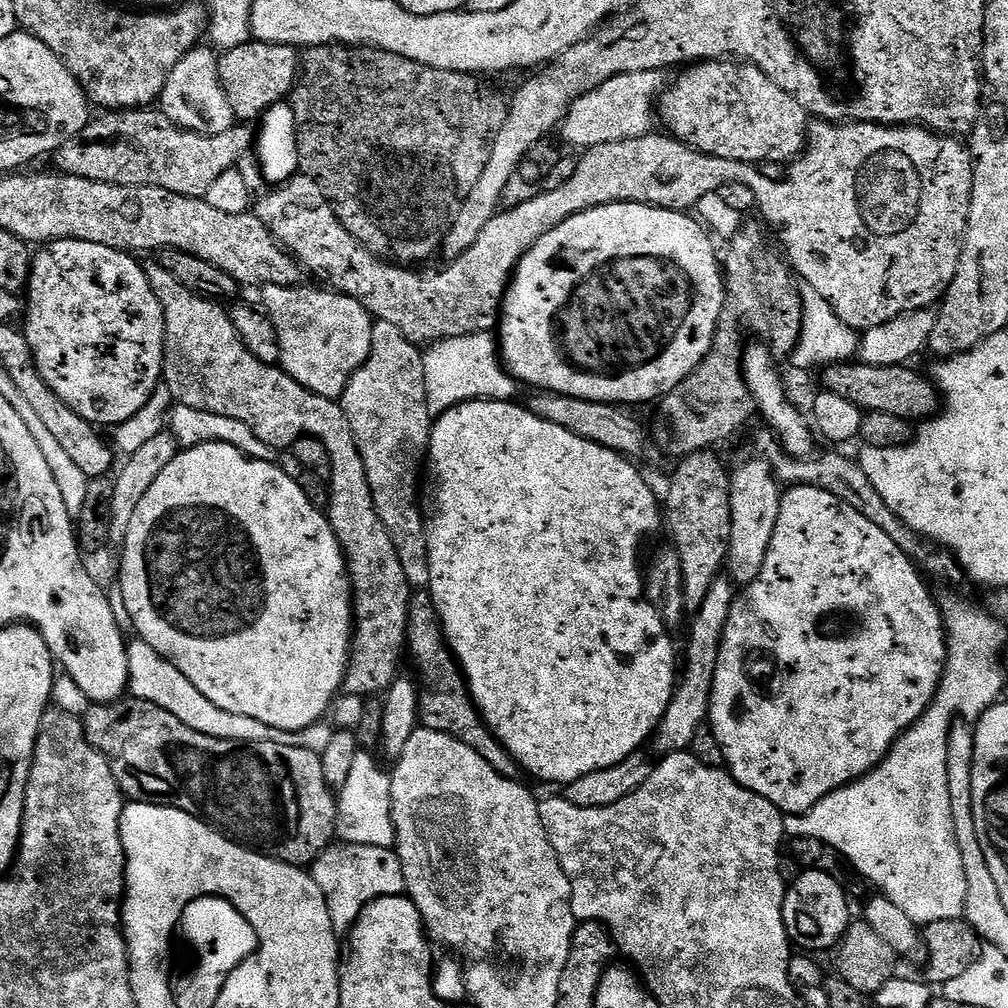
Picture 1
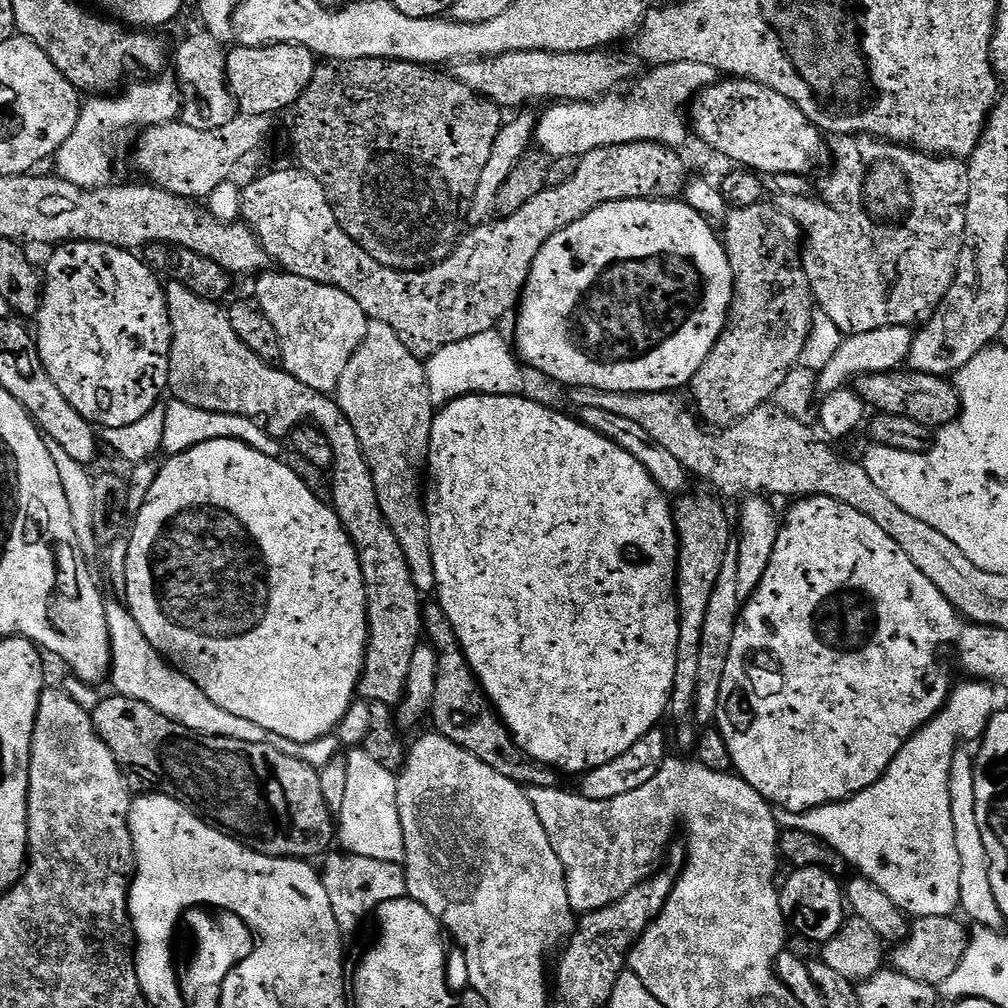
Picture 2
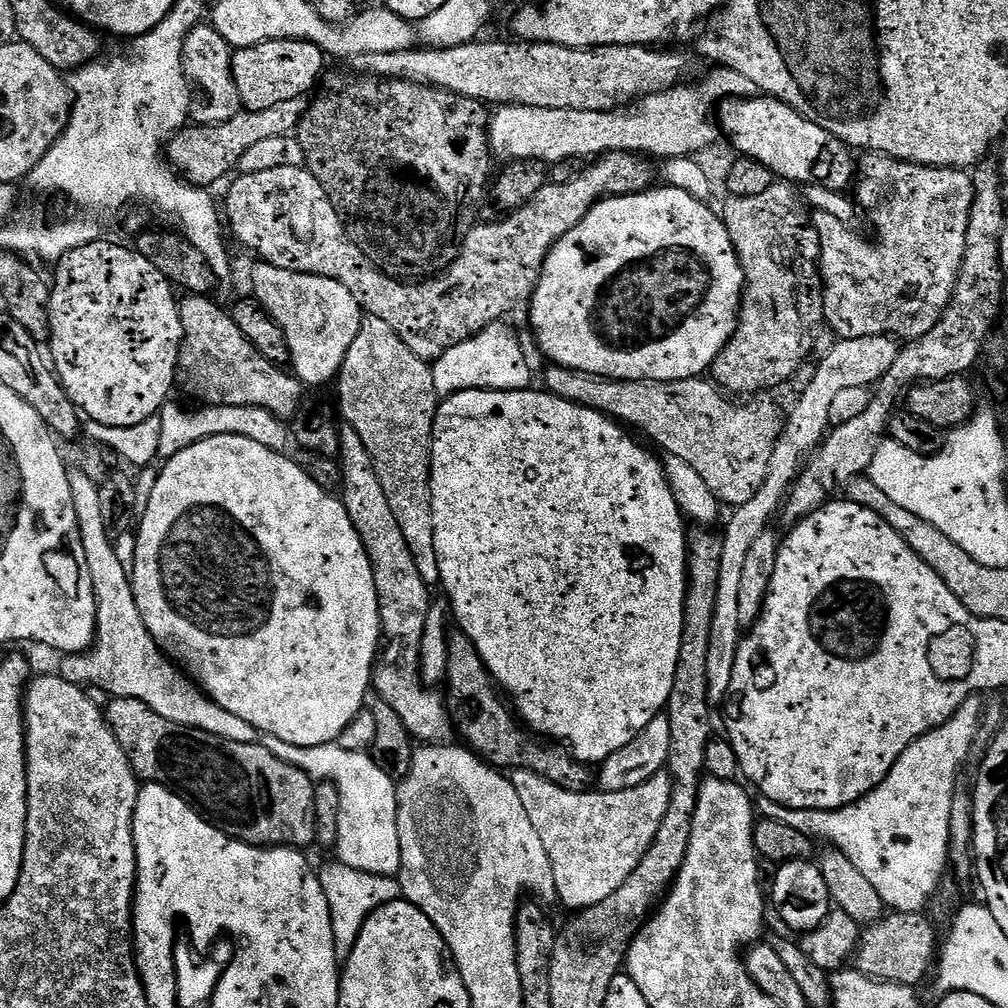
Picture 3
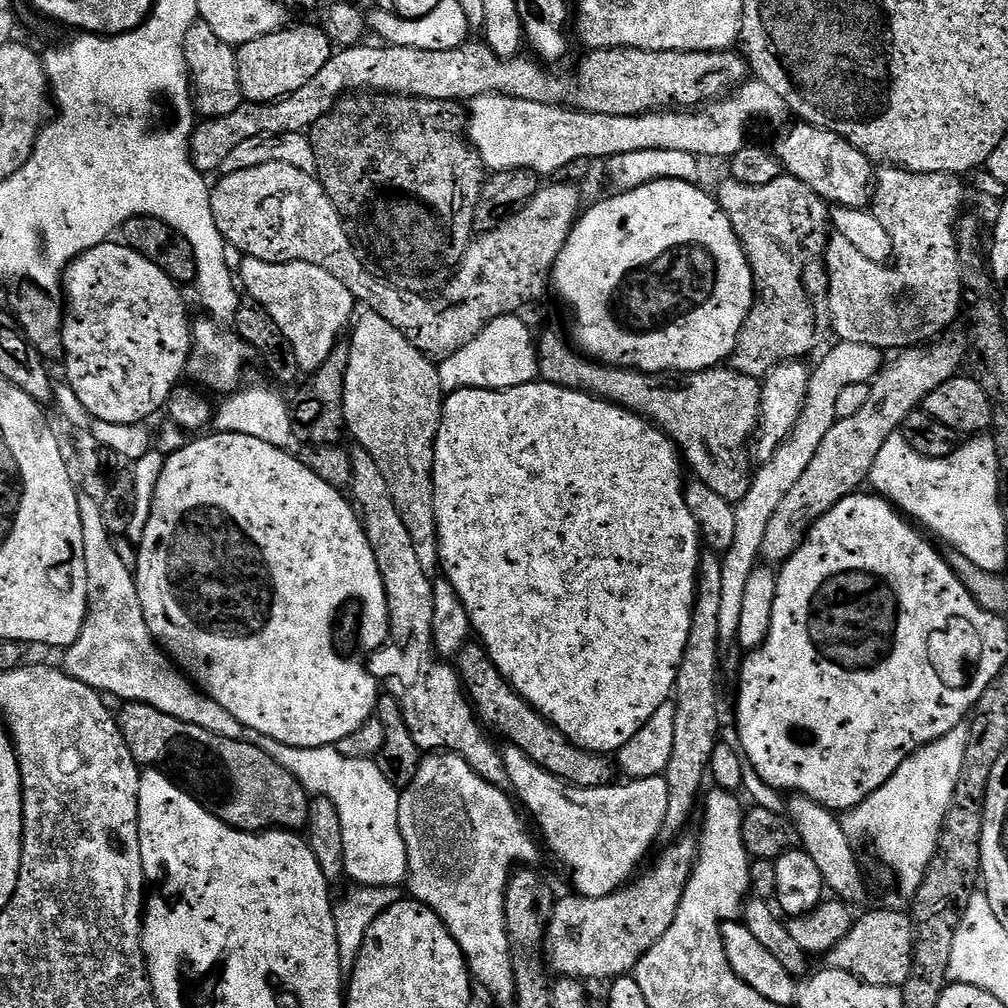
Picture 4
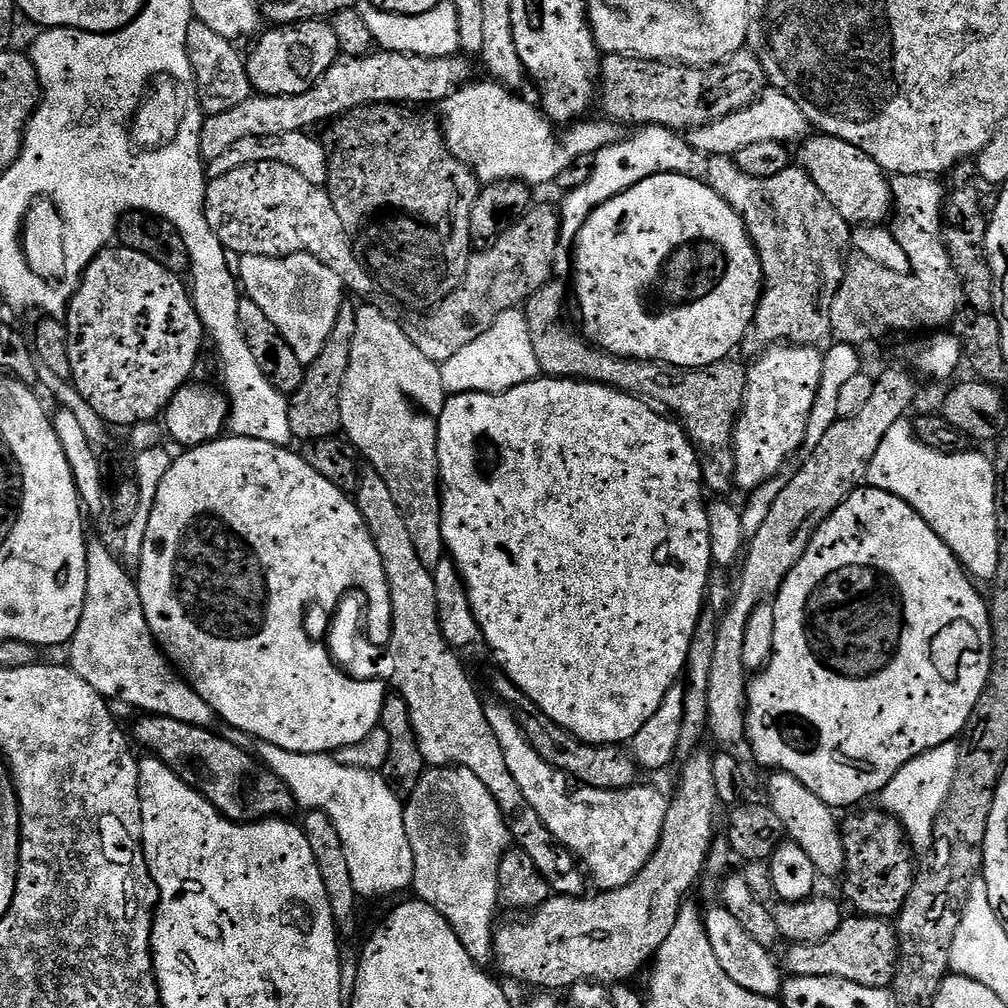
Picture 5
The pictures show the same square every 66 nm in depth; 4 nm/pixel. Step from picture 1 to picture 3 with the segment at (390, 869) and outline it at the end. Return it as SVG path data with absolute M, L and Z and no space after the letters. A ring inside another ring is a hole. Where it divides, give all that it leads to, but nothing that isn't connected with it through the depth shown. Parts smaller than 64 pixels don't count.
M339 862L328 864L324 869L321 867L318 875L322 890L326 894L326 902L330 906L330 926L334 926L336 959L347 962L358 942L358 934L362 934L366 918L370 918L370 914L374 914L374 910L384 904L401 899L400 881L395 875L379 876Z

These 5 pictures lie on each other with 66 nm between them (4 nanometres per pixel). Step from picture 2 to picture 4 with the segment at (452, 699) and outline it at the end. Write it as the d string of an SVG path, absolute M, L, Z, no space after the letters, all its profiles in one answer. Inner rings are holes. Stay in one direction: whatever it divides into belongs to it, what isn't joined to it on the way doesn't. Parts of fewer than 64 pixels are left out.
M465 644L458 657L458 671L480 723L497 737L505 736L507 743L522 750L530 762L542 766L575 788L606 788L617 779L618 769L613 757L603 752L579 748L566 734L562 734L562 730L549 724L529 700L512 689L511 682L501 674L498 666L494 666L483 644Z

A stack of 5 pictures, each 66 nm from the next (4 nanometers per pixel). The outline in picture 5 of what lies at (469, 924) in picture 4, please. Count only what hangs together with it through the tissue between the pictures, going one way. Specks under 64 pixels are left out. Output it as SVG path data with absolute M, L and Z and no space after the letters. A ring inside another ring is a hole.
M429 767L422 774L418 786L403 801L406 835L414 854L414 876L411 887L419 899L424 900L442 918L452 923L458 942L466 946L466 954L481 966L494 960L494 925L496 908L501 903L499 892L499 864L508 852L513 838L508 832L508 821L504 819L500 803L482 786L478 774L465 768Z

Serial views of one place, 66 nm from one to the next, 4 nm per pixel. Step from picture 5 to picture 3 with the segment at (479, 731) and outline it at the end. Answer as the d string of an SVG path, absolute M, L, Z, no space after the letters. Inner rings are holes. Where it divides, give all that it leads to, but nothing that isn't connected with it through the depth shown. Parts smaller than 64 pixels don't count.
M344 426L340 429L338 460L344 469L342 499L346 514L350 514L350 522L354 522L354 530L358 530L362 538L362 546L374 570L382 636L387 643L388 640L392 643L392 652L396 655L391 666L373 675L372 688L378 699L387 702L398 713L398 718L402 718L413 741L424 746L447 744L453 739L454 729L445 697L436 693L439 691L425 688L420 679L422 629L426 626L426 614L433 601L433 597L428 596L430 585L422 582L422 574L418 574L414 554L410 554L410 546L406 546L406 537L398 527L398 518L394 518L394 510L390 510L390 502L386 502L386 493L382 491L382 482L378 482L374 462L370 454L366 454L366 446L362 446L362 438L358 438L353 428Z

